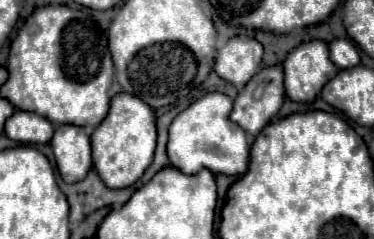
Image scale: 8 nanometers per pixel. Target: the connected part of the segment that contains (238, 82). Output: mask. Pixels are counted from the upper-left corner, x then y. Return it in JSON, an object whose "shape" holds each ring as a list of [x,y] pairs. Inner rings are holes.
{"shape":[[[232,37],[216,55],[216,73],[236,85],[238,89],[244,87],[252,73],[260,69],[262,63],[262,43],[256,39],[242,39]]]}

